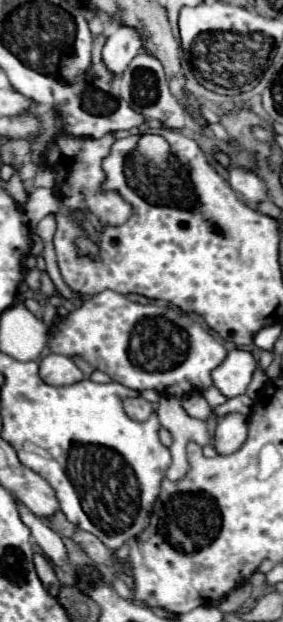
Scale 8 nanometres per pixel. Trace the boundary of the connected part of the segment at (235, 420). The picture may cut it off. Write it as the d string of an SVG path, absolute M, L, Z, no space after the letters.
M239 412L225 414L215 428L215 450L219 454L231 454L241 448L247 438L247 416Z

